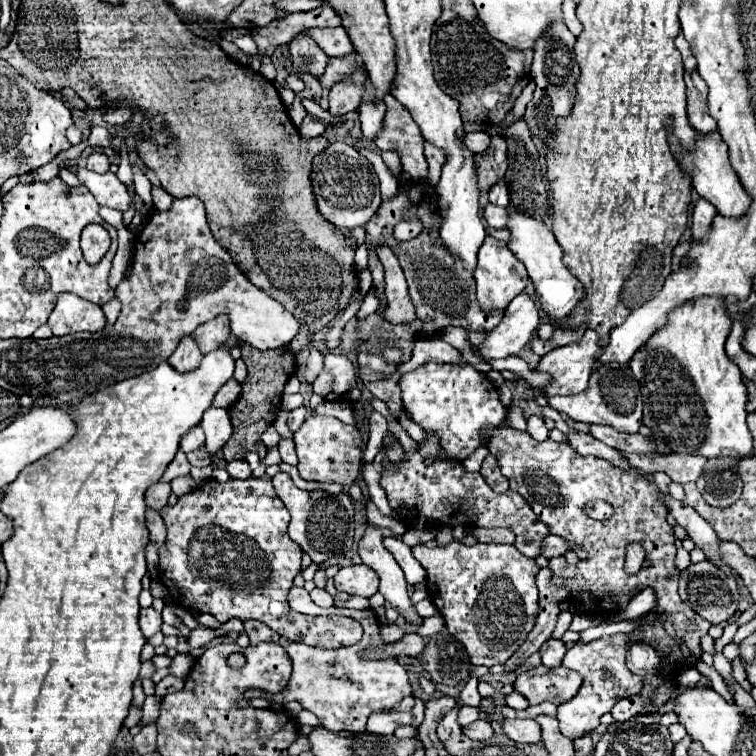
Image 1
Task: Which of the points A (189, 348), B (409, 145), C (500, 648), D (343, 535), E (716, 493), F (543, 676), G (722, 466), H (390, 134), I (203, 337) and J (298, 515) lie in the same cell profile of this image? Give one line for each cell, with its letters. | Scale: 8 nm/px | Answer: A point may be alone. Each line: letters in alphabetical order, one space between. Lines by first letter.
A
B H
C
D J
E G
F
I

